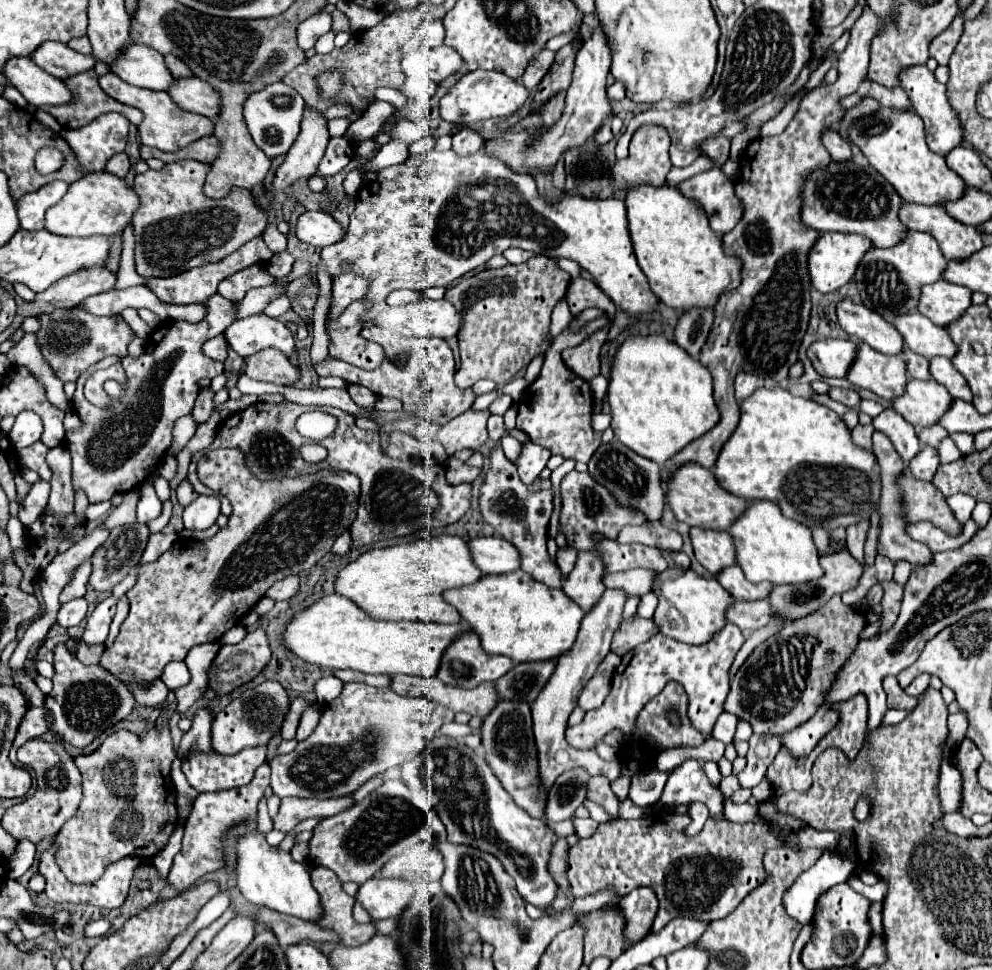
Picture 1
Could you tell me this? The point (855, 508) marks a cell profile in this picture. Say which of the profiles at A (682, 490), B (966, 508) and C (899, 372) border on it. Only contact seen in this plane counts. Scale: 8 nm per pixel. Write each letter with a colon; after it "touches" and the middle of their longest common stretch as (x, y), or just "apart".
A: touches (726, 489)
B: apart
C: apart

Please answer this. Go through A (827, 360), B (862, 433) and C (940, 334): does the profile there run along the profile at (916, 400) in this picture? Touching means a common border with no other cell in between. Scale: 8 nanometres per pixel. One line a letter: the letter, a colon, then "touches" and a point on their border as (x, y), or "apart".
A: apart
B: apart
C: apart

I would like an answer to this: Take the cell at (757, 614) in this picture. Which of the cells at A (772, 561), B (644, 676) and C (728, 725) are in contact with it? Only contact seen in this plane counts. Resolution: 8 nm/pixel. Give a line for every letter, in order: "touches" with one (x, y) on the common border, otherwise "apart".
A: apart
B: touches (737, 627)
C: apart

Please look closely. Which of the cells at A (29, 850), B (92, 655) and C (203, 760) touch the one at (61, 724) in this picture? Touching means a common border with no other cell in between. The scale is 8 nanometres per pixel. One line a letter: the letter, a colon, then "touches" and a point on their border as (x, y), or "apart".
A: apart
B: touches (84, 663)
C: apart

